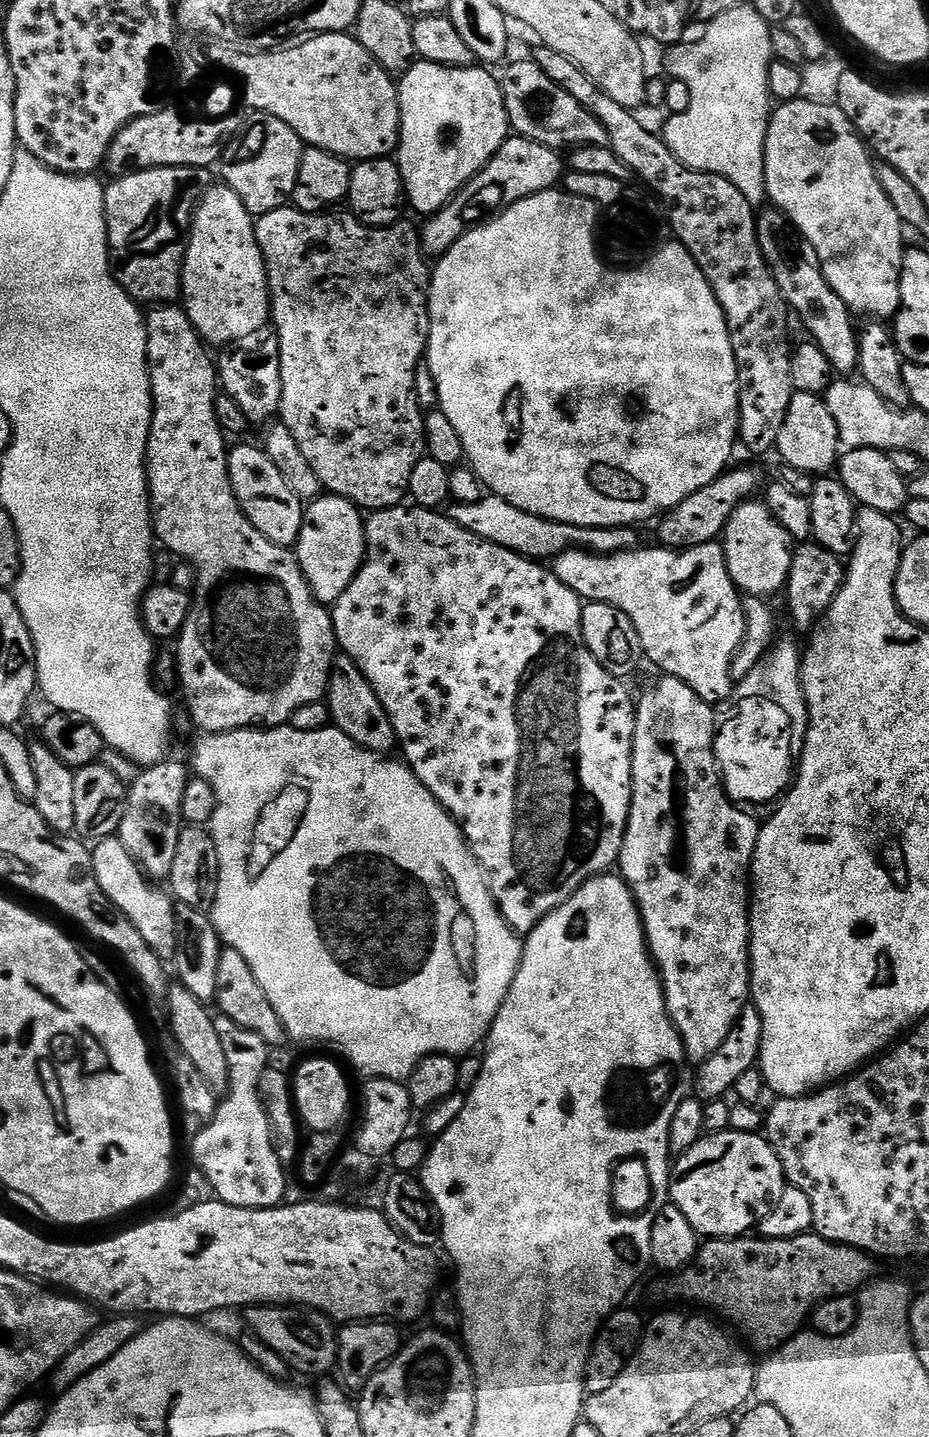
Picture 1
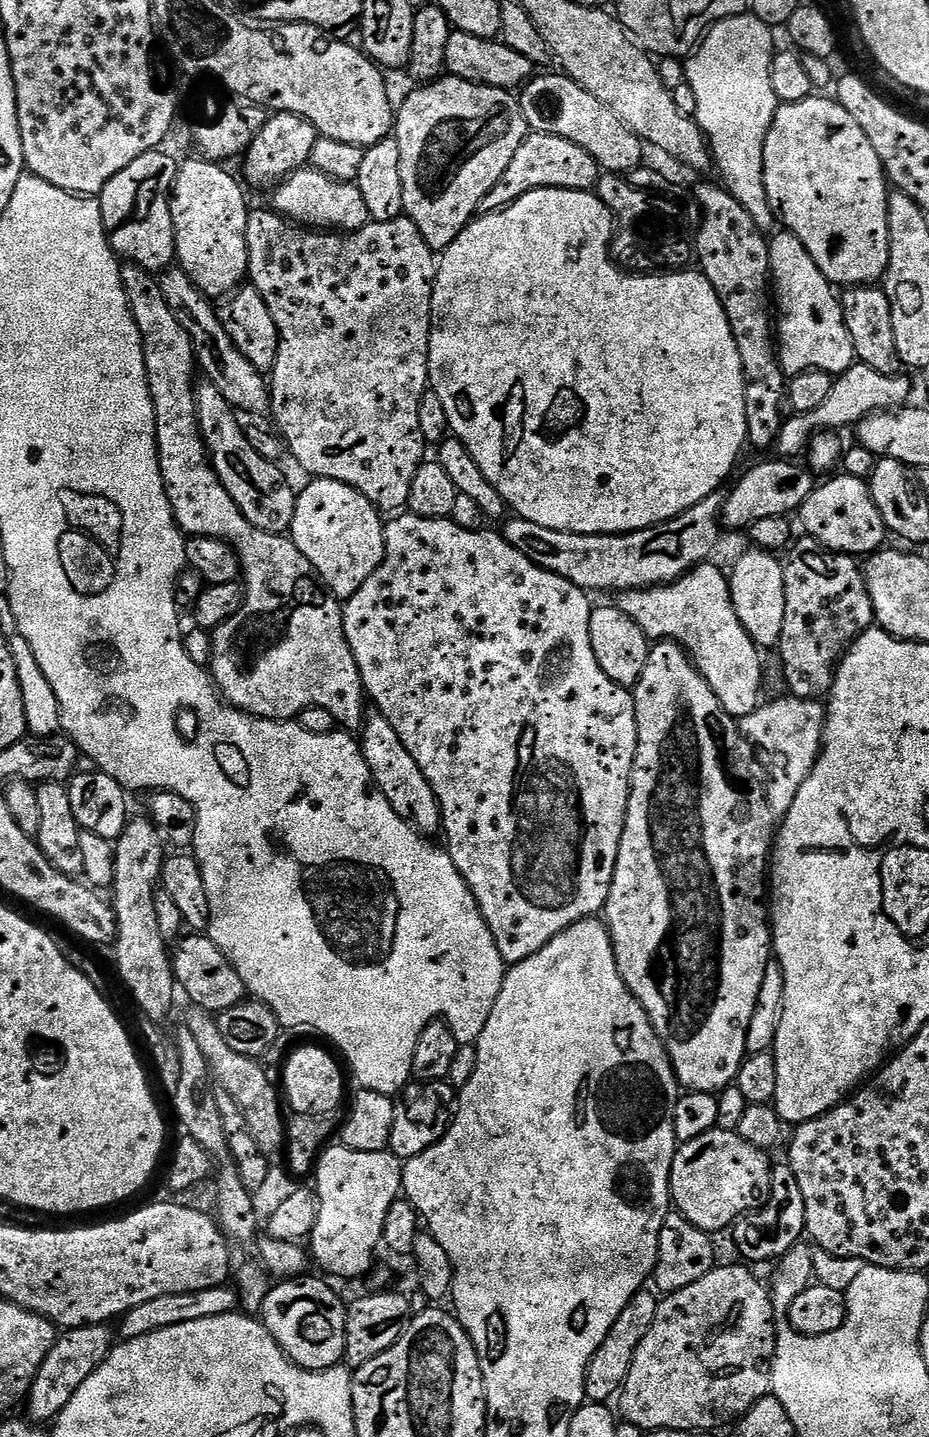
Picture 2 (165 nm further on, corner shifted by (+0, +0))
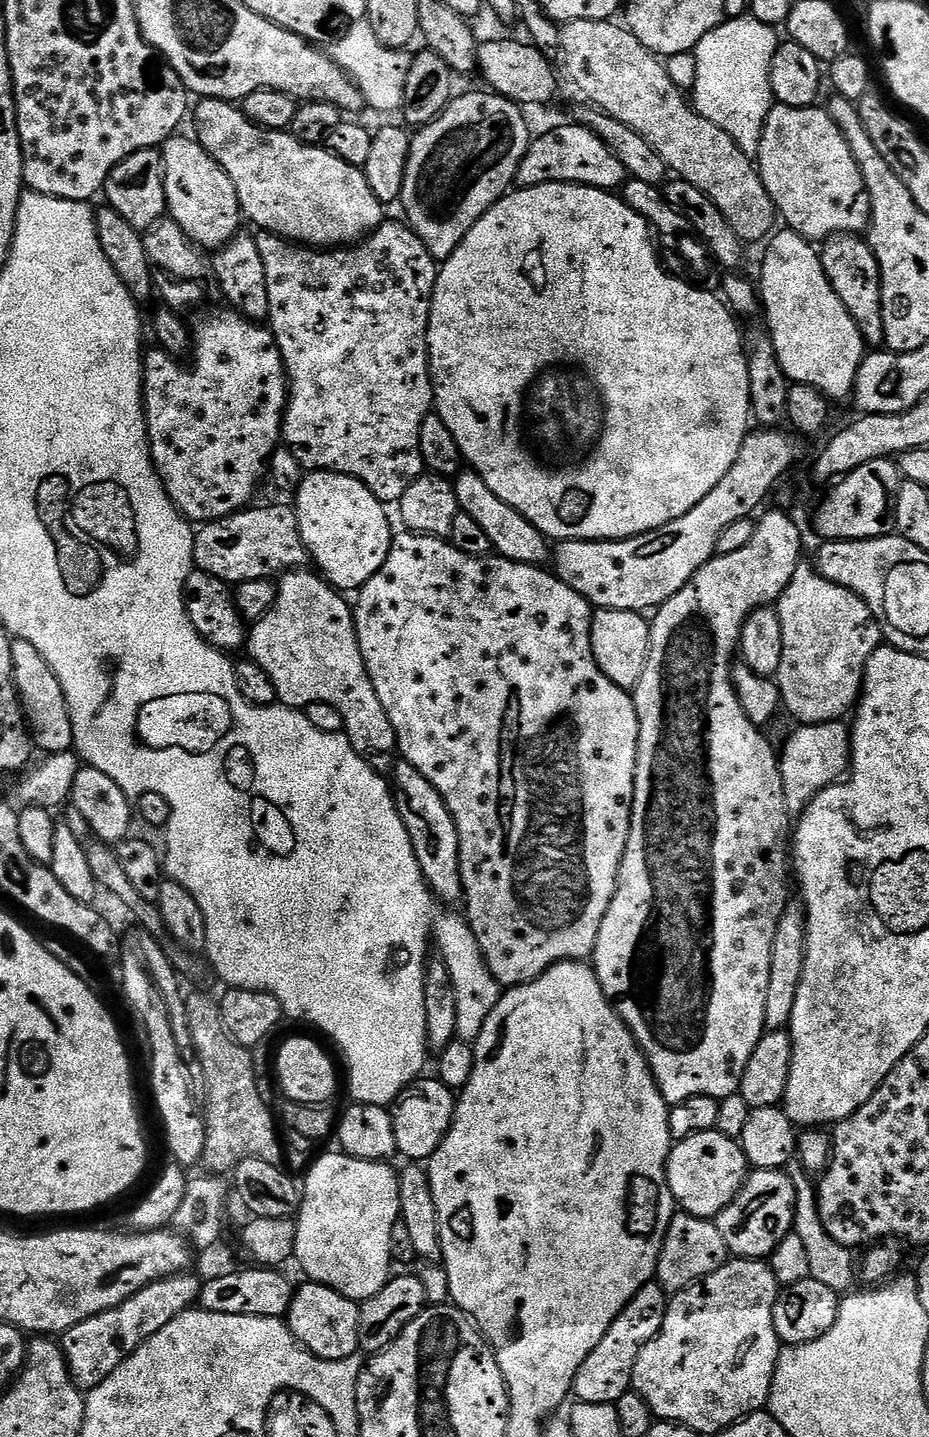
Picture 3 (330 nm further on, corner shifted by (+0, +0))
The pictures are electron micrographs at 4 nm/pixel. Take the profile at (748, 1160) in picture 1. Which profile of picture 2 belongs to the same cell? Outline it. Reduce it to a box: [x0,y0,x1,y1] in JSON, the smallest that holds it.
[672,1127,774,1234]

